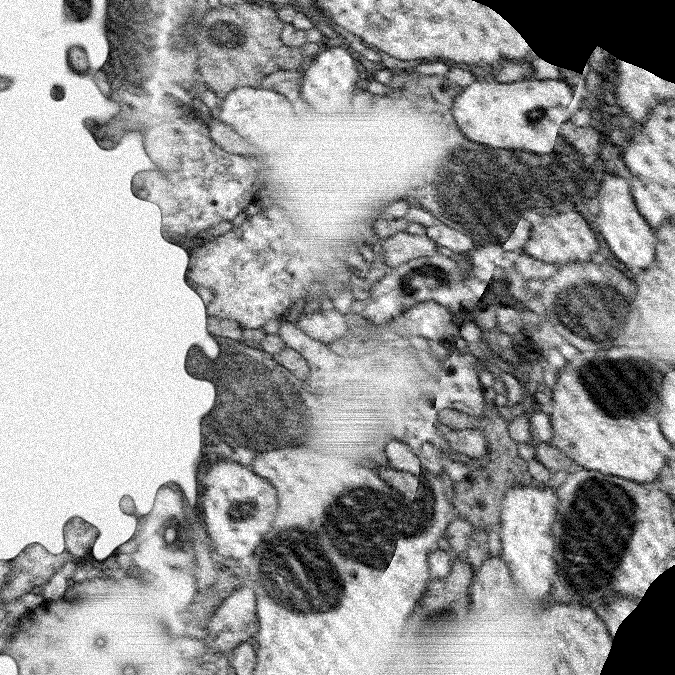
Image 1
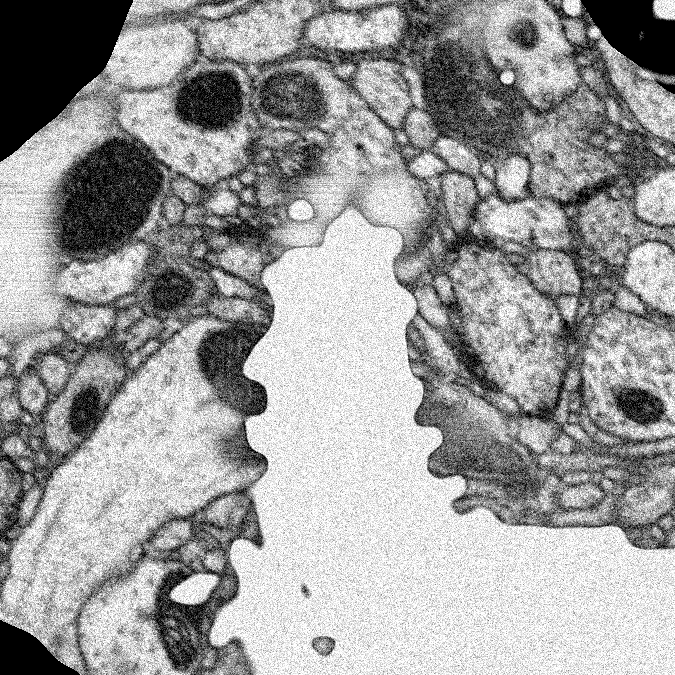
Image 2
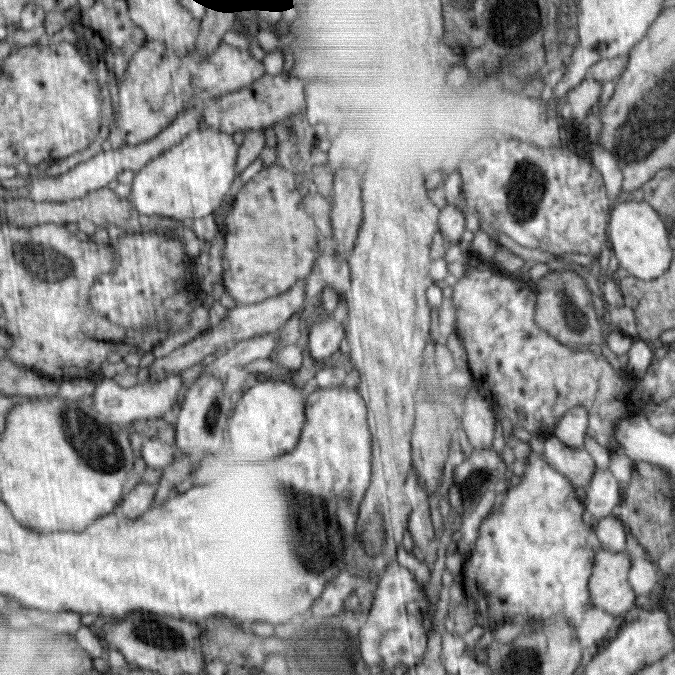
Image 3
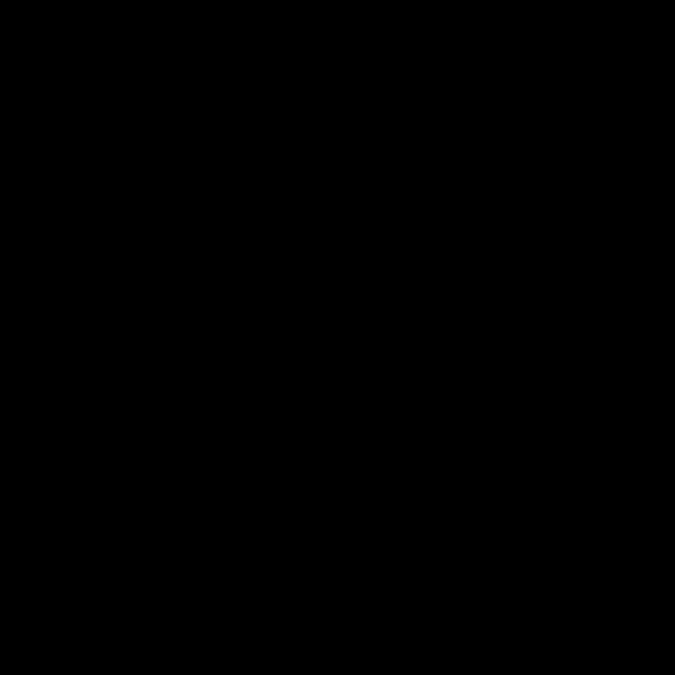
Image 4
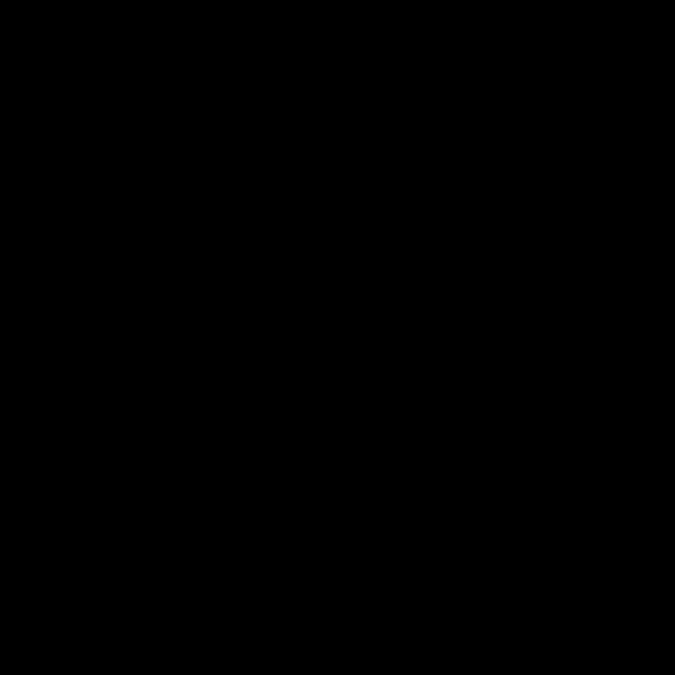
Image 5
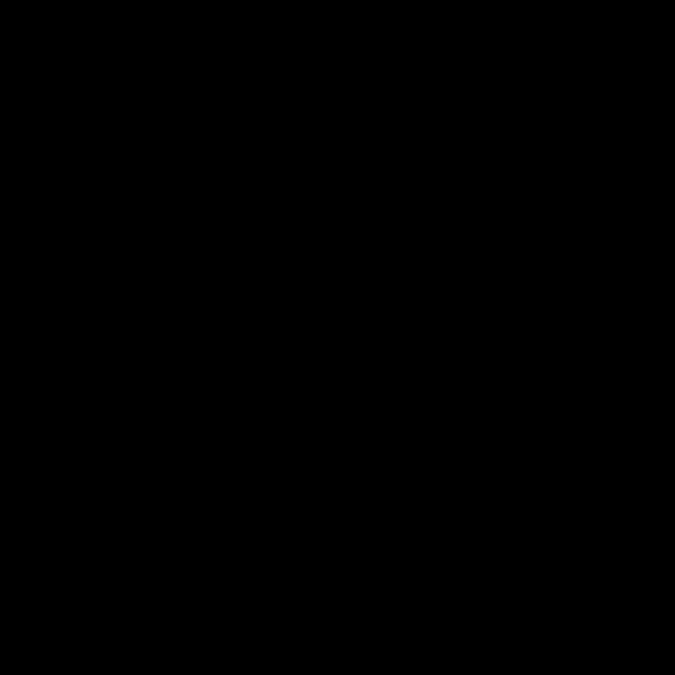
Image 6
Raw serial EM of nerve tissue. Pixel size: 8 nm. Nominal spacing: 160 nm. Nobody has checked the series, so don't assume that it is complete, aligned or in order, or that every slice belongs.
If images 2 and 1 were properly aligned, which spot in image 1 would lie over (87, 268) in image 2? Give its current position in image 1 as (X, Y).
(544, 586)

